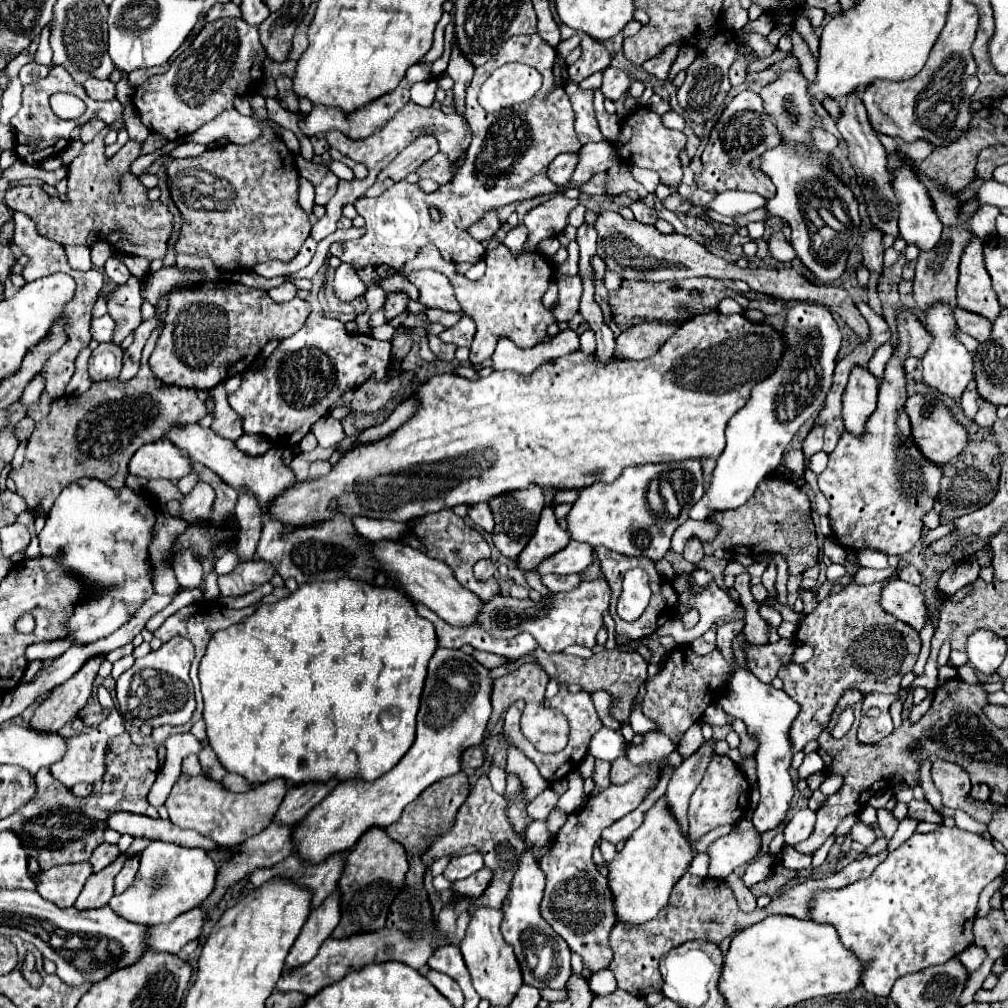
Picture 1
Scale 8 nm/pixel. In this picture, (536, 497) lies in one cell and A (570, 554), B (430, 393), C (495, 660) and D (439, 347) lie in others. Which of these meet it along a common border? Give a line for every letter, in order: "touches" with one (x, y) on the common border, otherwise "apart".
A: apart
B: touches (517, 489)
C: apart
D: apart

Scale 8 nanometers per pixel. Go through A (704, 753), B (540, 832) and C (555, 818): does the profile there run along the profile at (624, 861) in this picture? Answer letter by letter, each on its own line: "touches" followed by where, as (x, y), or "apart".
A: touches (674, 820)
B: apart
C: apart

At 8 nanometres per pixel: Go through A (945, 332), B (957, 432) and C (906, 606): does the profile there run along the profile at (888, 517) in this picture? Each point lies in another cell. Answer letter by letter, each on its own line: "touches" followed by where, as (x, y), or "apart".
A: touches (930, 342)
B: touches (910, 432)
C: apart

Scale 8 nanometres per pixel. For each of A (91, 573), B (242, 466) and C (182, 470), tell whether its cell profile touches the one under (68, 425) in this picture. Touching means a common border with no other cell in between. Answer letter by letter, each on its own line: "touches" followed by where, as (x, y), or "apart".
A: touches (79, 479)
B: touches (179, 424)
C: touches (138, 449)

